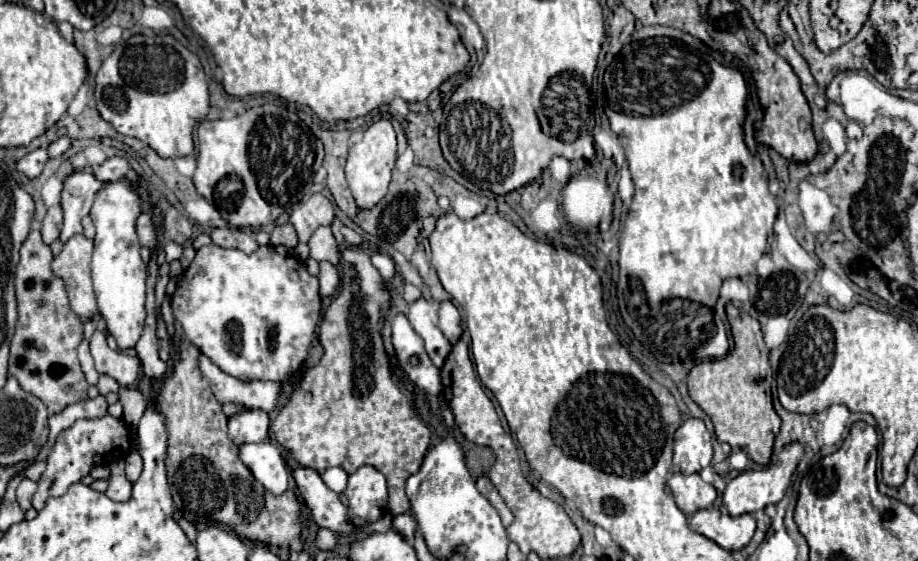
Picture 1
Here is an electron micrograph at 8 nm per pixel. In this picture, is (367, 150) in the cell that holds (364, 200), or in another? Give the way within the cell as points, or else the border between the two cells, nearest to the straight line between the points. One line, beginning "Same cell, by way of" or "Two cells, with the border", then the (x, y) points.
Same cell, by way of (361, 175)

